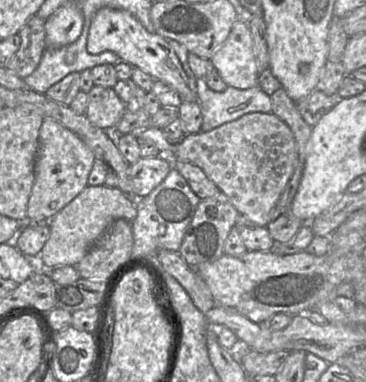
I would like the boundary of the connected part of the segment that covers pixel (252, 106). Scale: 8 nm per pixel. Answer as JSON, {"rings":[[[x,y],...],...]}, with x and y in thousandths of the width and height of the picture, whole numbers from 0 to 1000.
{"rings":[[[536,202],[536,243],[555,306],[549,346],[579,340],[678,296],[738,296],[743,283],[738,249],[727,246],[705,223],[680,233],[623,225],[612,238],[590,241],[563,223],[557,204]]]}

